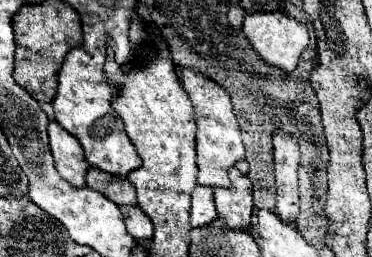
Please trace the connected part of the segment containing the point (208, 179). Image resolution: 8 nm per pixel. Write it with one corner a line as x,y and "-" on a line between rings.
190,68
182,70
182,86
194,106
194,118
198,124
196,134
196,164
200,170
198,184
210,188
228,188
230,186
228,168
232,168
238,160
244,158
242,136
230,104
230,96
214,80
208,80
206,76
200,76
200,72
192,72

